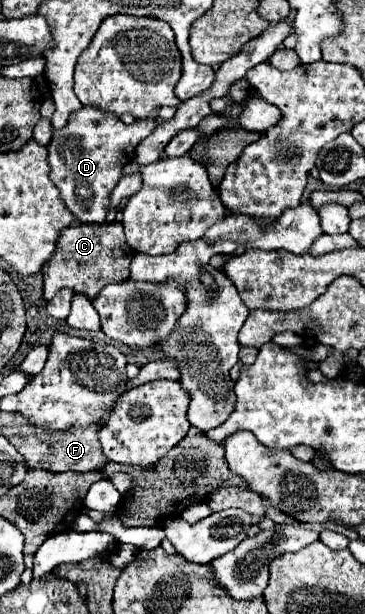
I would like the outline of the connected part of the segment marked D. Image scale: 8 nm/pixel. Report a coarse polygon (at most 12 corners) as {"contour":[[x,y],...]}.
{"contour":[[99,107],[55,129],[51,181],[81,223],[105,223],[111,193],[157,123]]}

